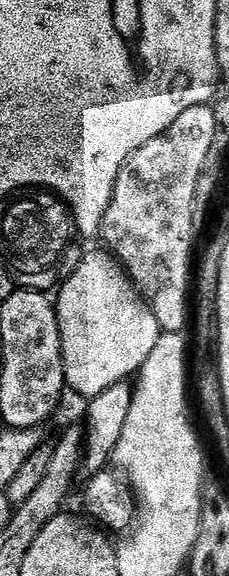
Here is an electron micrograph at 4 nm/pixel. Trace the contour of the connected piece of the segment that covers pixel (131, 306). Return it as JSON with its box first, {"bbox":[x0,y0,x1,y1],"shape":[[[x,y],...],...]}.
{"bbox":[55,251,163,399],"shape":[[[108,251],[86,252],[75,275],[64,278],[60,289],[61,294],[55,297],[55,308],[61,332],[61,354],[65,364],[66,386],[72,392],[74,389],[82,399],[88,399],[107,391],[107,387],[115,383],[132,378],[140,370],[147,355],[155,351],[155,343],[159,343],[163,331],[155,315],[149,310],[148,303],[129,280],[129,274],[122,269],[120,261]]]}

